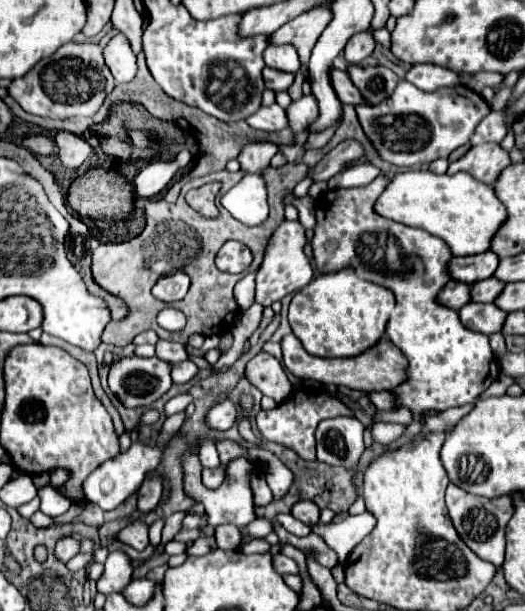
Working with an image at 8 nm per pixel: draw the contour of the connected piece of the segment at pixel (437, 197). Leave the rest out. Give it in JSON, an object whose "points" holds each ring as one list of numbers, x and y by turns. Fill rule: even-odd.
{"points":[[407,170,395,174,375,202,375,212,383,218,439,236,451,248,453,256,471,256,461,252,487,252,491,236,507,218,505,206,495,198,491,186,473,180,465,172,455,176,437,176,429,170]]}

